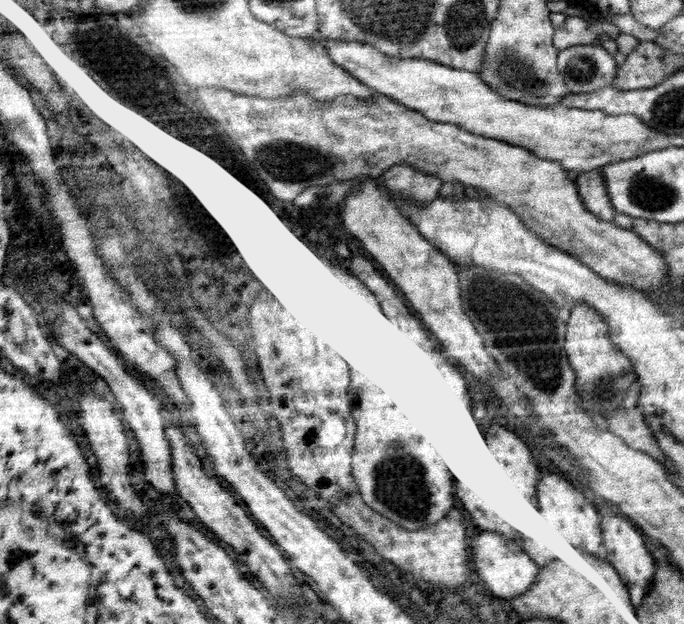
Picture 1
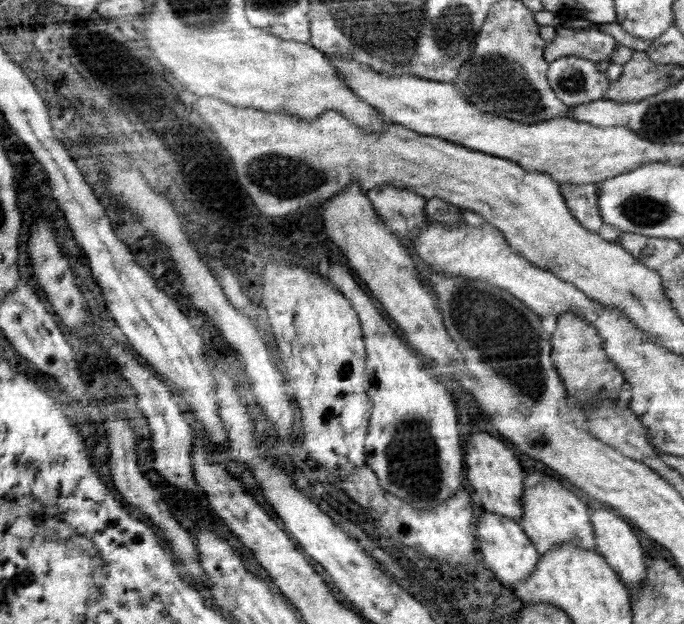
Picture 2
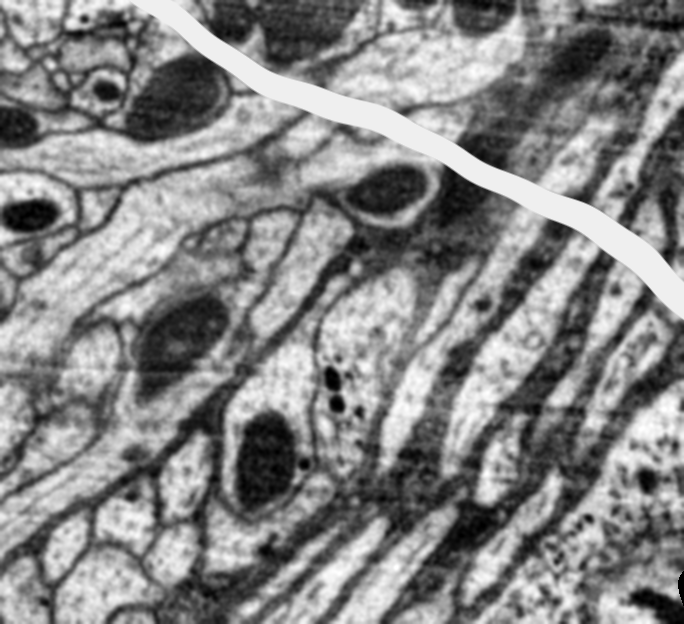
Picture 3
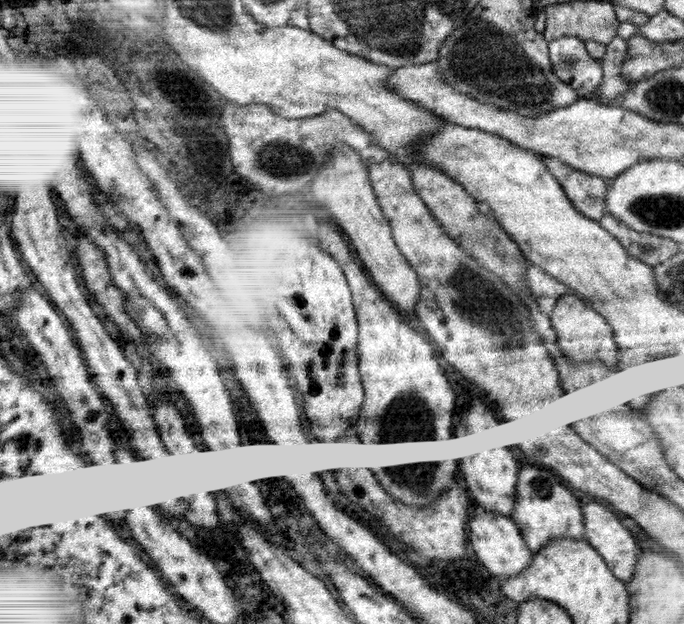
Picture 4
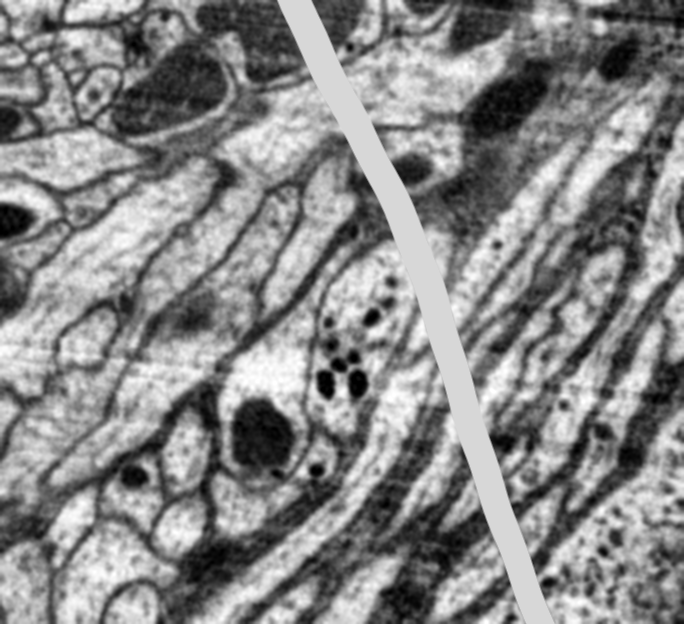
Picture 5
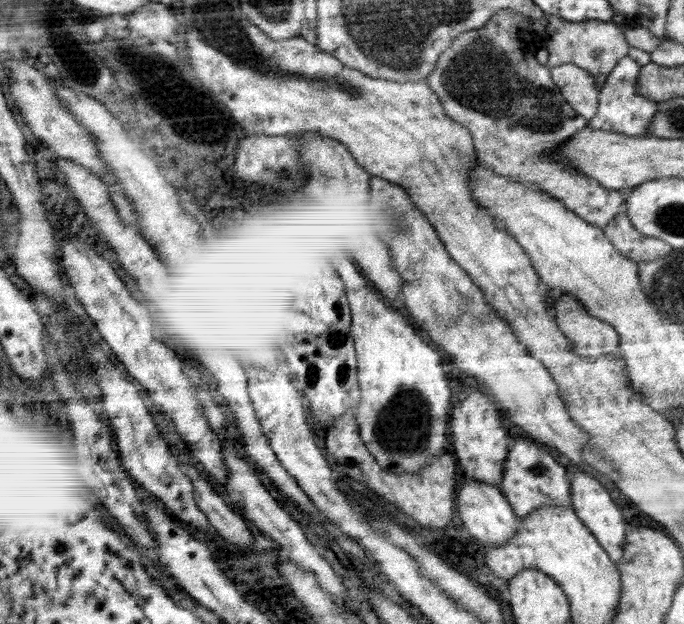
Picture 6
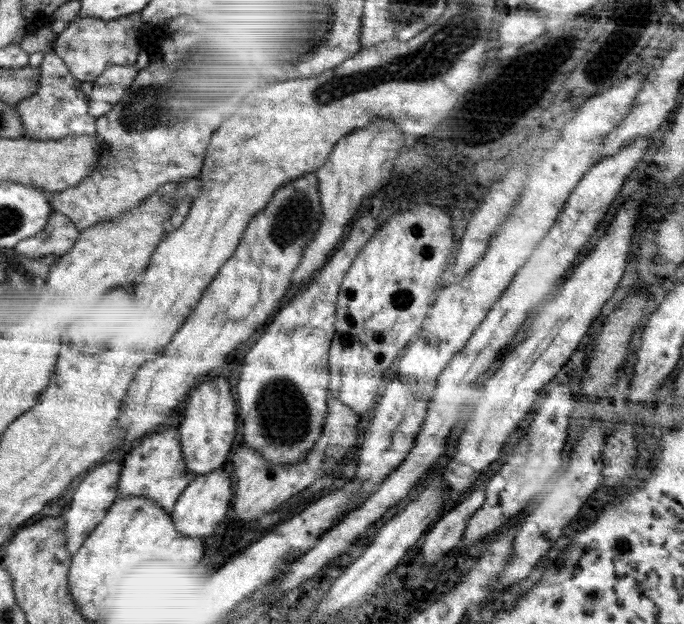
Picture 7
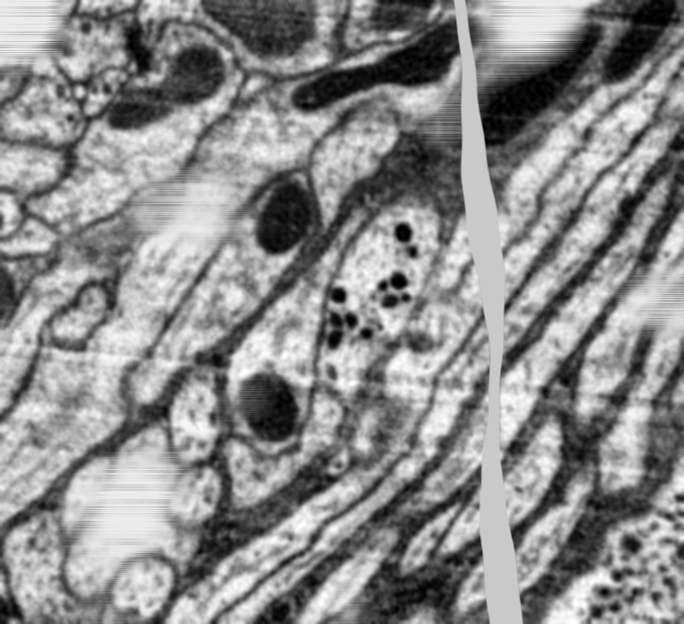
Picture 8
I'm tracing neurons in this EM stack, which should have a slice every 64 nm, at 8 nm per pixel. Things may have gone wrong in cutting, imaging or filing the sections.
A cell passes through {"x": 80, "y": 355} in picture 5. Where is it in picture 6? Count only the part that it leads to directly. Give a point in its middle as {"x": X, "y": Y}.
{"x": 592, "y": 338}

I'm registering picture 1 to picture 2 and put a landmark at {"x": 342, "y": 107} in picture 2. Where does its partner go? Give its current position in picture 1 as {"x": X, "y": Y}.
{"x": 352, "y": 96}

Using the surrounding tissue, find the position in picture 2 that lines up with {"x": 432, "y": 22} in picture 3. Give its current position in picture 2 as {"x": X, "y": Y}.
{"x": 255, "y": 28}

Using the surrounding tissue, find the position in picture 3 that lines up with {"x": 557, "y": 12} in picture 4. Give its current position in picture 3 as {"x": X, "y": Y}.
{"x": 116, "y": 44}

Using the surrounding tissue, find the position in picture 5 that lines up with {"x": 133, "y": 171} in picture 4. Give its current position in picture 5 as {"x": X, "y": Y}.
{"x": 559, "y": 185}

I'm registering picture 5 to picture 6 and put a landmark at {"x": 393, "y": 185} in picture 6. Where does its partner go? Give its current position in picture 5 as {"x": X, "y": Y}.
{"x": 279, "y": 189}

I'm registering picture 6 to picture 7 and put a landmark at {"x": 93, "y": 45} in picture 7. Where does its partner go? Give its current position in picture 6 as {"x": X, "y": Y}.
{"x": 590, "y": 45}

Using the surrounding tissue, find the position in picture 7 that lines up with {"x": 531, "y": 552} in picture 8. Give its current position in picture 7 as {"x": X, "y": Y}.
{"x": 518, "y": 553}

